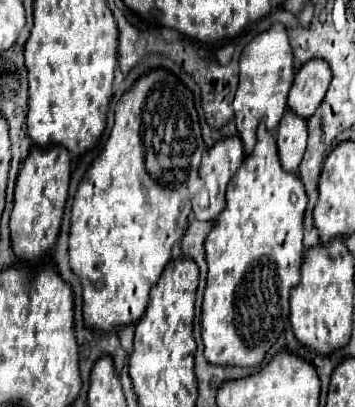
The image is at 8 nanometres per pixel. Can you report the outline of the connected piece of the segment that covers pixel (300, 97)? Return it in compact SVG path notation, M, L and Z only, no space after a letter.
M308 60L298 68L288 94L288 108L304 120L314 114L326 96L332 72L326 60Z

